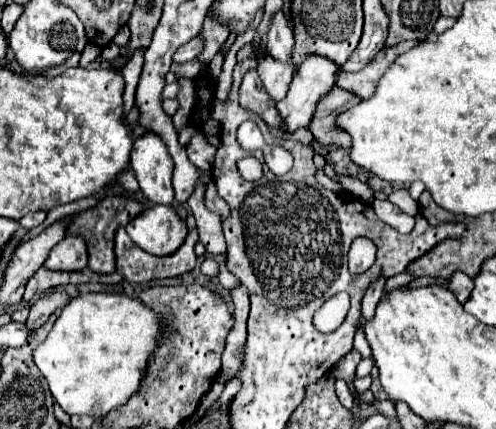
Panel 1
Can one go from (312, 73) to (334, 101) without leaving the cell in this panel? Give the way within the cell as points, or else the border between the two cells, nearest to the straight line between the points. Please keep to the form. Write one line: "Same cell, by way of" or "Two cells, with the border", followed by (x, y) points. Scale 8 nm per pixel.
Two cells, with the border (309, 128), (318, 108), (318, 103), (335, 86)

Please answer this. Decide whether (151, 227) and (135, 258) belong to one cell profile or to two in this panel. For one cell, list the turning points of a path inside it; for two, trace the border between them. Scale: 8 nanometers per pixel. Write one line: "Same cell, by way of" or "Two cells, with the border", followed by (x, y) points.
Two cells, with the border (125, 226), (130, 239), (139, 248), (146, 251), (146, 253), (158, 257), (168, 255)

